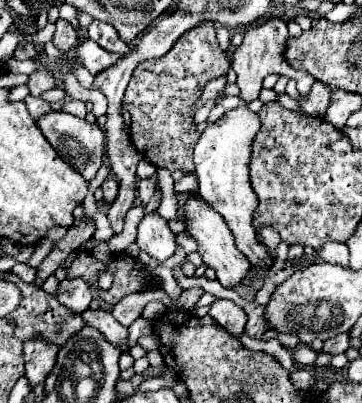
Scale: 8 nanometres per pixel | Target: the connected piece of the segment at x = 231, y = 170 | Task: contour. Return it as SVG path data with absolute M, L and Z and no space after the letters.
M239 105L233 111L227 111L217 123L207 127L201 133L201 139L195 145L195 173L199 177L199 195L223 215L227 227L235 237L237 249L247 255L251 265L259 269L269 269L273 259L265 245L257 243L255 229L251 227L251 217L257 207L255 191L249 183L249 157L251 157L251 141L259 131L259 117L251 113L245 105Z

